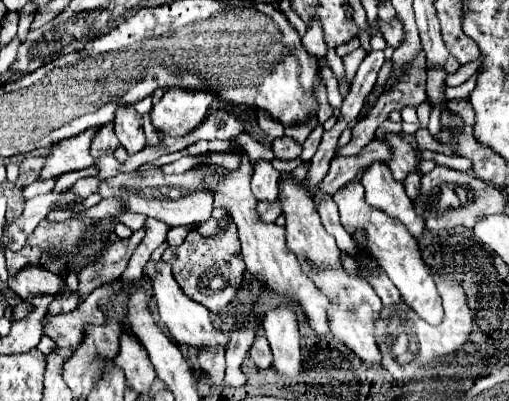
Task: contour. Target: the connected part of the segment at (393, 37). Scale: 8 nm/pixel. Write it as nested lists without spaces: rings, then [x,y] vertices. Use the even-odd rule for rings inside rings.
[[[395,20],[391,26],[389,26],[389,24],[379,22],[379,26],[381,26],[381,32],[383,32],[383,36],[385,36],[387,44],[389,44],[389,46],[393,46],[393,48],[397,48],[397,46],[401,44],[401,40],[403,40],[401,22],[399,22],[399,20]]]

